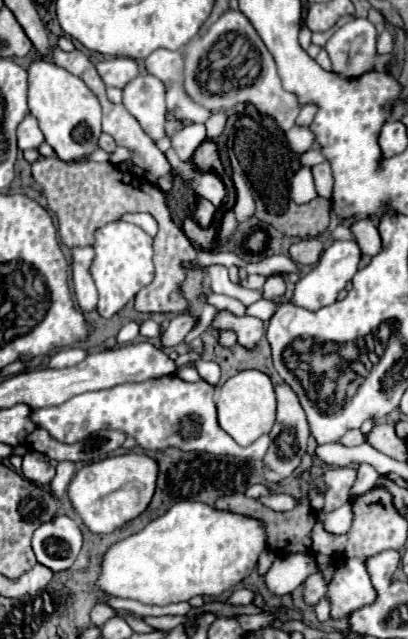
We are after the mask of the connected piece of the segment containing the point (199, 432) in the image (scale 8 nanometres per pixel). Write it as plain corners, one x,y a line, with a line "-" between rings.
172,374
148,382
124,382
108,390
78,394
60,406
32,410
32,422
36,422
38,428
48,430
52,438
64,444
80,442
96,430
114,428
126,432
128,436
134,436
136,444
146,450
164,450
168,446
176,446
180,450
232,454
240,458
262,460
272,442
270,436
264,434
246,448
236,444
218,426
216,404
212,396
214,388
204,380
190,384

